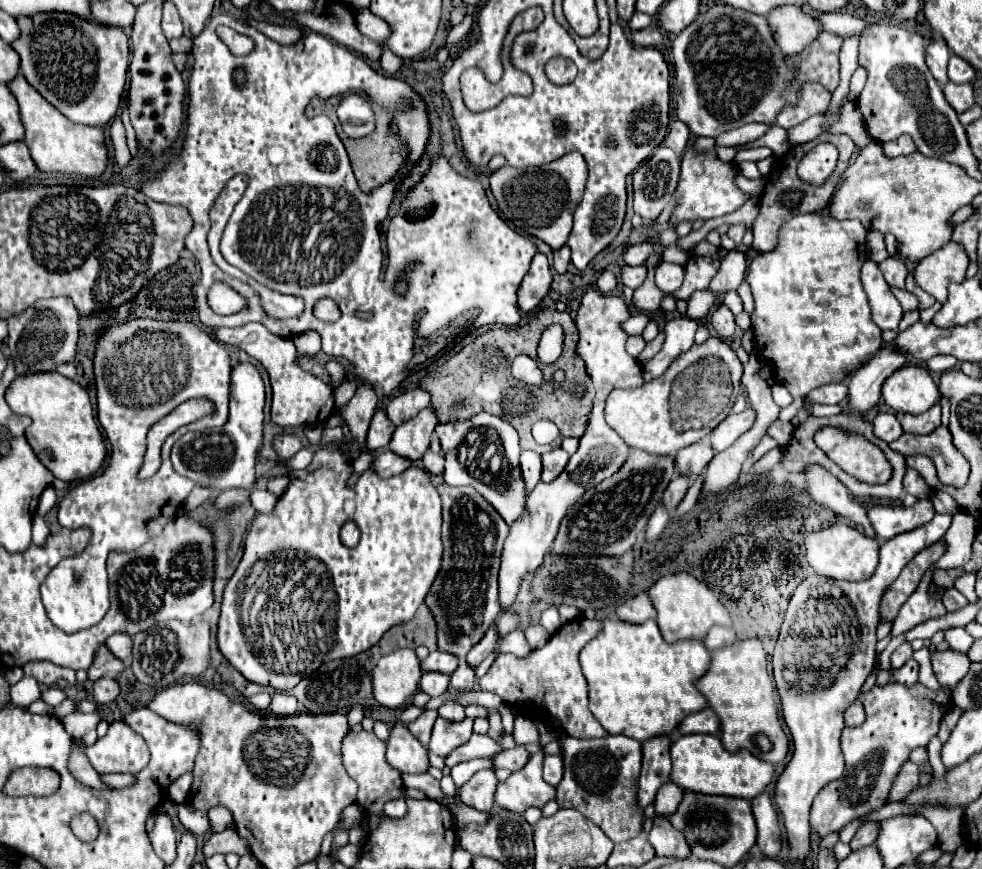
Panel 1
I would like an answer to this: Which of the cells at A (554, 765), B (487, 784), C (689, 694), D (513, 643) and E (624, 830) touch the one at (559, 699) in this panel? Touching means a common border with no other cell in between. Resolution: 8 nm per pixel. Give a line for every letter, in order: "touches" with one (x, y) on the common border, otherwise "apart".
A: apart
B: apart
C: touches (587, 683)
D: touches (515, 655)
E: touches (585, 738)

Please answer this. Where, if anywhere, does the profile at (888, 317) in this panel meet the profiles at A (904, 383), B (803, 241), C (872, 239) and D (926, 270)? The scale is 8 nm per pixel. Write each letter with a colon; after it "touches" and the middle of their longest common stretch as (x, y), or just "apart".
A: apart
B: touches (867, 296)
C: touches (873, 260)
D: apart

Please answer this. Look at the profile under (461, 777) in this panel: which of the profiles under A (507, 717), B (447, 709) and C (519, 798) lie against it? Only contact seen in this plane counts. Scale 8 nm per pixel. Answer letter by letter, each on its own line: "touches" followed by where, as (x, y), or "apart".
A: apart
B: apart
C: apart

